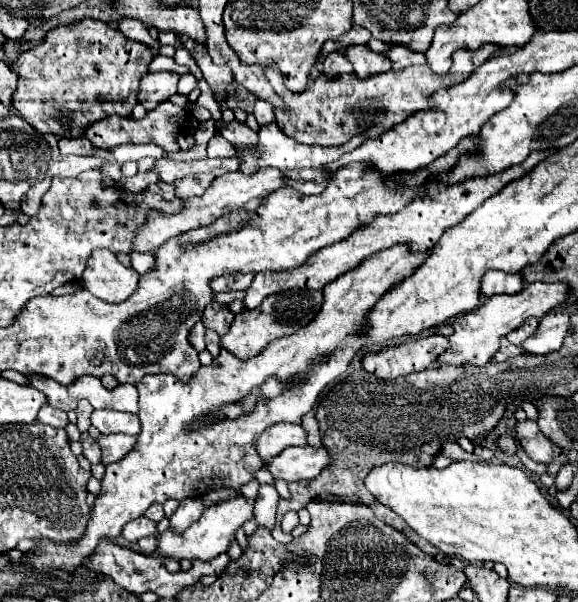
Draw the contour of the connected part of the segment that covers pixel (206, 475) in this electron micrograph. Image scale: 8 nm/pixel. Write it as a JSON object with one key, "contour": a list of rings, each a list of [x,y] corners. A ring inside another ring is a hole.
{"contour":[[[404,244],[374,254],[358,268],[326,284],[322,310],[306,328],[300,328],[286,338],[278,338],[278,342],[270,342],[262,354],[246,362],[234,358],[228,350],[220,350],[218,358],[214,358],[210,366],[200,366],[188,382],[180,382],[172,374],[150,374],[142,378],[136,384],[140,394],[138,418],[142,422],[142,432],[138,434],[134,450],[120,462],[106,466],[102,490],[90,512],[84,538],[68,546],[50,540],[40,546],[36,544],[36,556],[28,556],[34,564],[32,572],[48,574],[52,568],[76,570],[78,564],[98,546],[100,538],[120,536],[124,524],[142,516],[154,502],[162,504],[168,498],[198,498],[212,488],[240,490],[240,486],[254,480],[254,474],[264,466],[256,454],[258,436],[278,422],[300,424],[302,416],[312,410],[324,386],[344,374],[354,354],[362,348],[362,334],[368,328],[368,312],[386,292],[400,284],[402,278],[410,276],[422,260],[426,260],[426,254],[410,254]],[[268,376],[276,376],[282,384],[292,386],[274,398],[260,396],[254,410],[236,420],[218,418],[212,424],[192,428],[192,422],[206,420],[222,406],[242,402],[242,398],[250,396],[250,392]]]}

